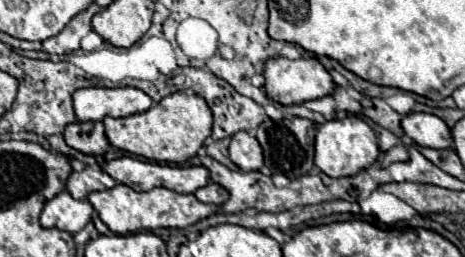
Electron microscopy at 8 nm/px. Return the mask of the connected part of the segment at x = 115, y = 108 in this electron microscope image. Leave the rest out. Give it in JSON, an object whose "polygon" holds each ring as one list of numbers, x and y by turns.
{"polygon":[[121,86,121,88,81,88,73,94,75,116,81,122,103,120,105,116,121,118,149,110,153,104,139,88]]}

